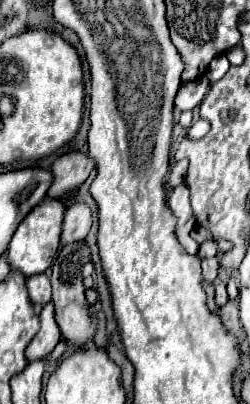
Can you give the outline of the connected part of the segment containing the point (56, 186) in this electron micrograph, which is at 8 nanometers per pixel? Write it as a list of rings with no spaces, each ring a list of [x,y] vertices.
[[[66,152],[62,156],[58,156],[52,164],[52,174],[54,174],[54,182],[48,190],[50,198],[58,198],[64,192],[80,186],[88,174],[94,168],[94,160],[88,158],[82,152]]]

